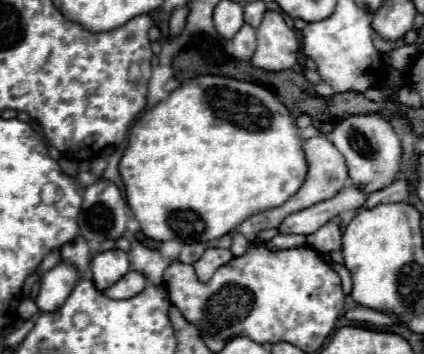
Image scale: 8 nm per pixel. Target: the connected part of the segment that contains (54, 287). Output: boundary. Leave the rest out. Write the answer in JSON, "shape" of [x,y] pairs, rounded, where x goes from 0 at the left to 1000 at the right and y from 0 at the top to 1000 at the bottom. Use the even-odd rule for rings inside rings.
{"shape":[[[137,743],[127,760],[104,771],[94,788],[94,822],[85,839],[90,879],[94,884],[137,879],[160,845],[160,833],[170,828],[184,788],[189,788],[184,766],[156,743]]]}

